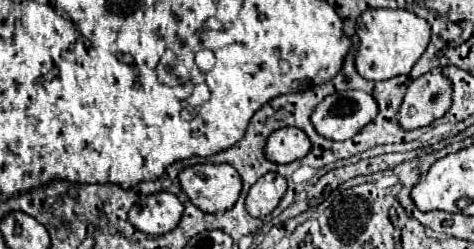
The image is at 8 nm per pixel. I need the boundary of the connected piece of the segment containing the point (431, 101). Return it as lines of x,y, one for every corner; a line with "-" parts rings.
425,73
407,87
397,121
405,131
431,125
451,107
451,83
441,73

